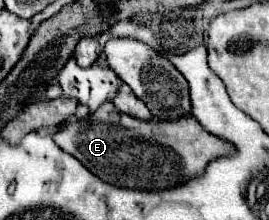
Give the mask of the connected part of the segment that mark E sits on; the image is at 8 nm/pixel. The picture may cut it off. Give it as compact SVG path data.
M105 102L101 108L97 108L95 112L91 112L81 120L71 116L61 126L61 130L53 134L53 140L61 150L77 158L89 172L93 172L103 182L135 190L163 190L179 184L181 180L201 176L205 172L205 166L213 158L229 154L233 150L231 144L219 140L217 136L207 134L191 116L177 120L137 120L133 116L121 114L111 102Z

